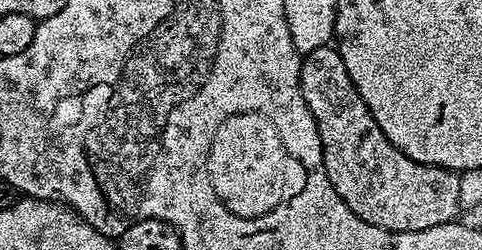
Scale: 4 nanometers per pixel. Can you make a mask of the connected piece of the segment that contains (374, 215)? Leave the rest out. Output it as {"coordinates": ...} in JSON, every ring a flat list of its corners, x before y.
{"coordinates":[[331,44,318,47,314,51,303,54,300,62,300,86,302,99,306,99,306,107,310,107,310,115,314,115,318,135,322,139,322,155,326,175,338,191,338,195,366,223,374,227,382,227,391,233,402,231,426,231,426,227,438,227,447,221,457,220,462,206,458,195,460,173,451,169,443,169,437,165,423,165,410,159,378,127,374,115,362,103,362,95,354,87,350,79,350,71,346,71,346,63,342,63,340,50]]}

